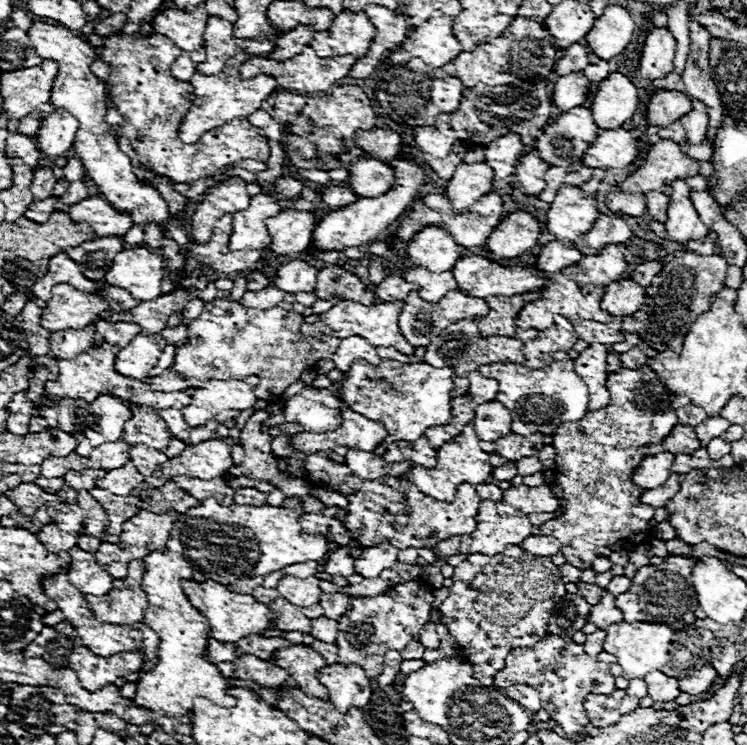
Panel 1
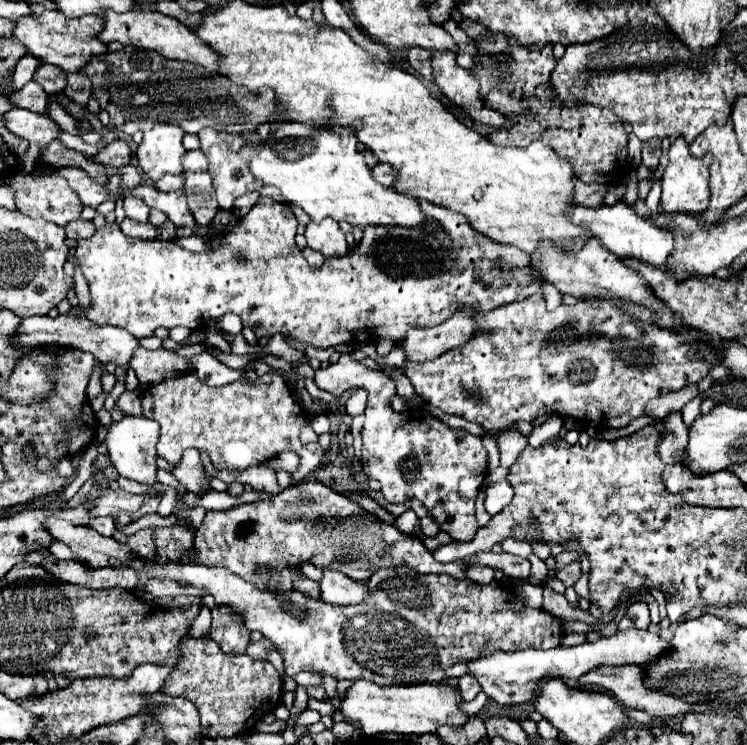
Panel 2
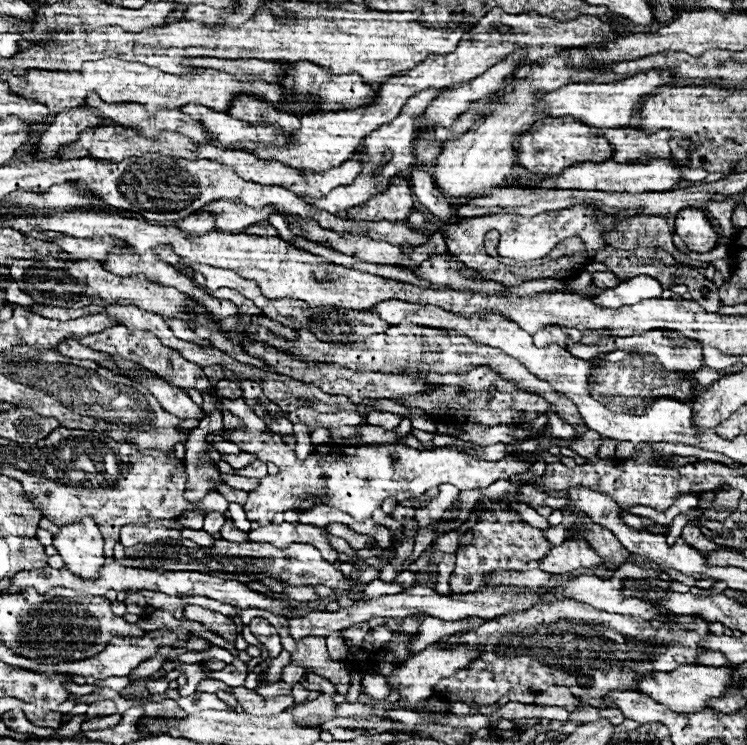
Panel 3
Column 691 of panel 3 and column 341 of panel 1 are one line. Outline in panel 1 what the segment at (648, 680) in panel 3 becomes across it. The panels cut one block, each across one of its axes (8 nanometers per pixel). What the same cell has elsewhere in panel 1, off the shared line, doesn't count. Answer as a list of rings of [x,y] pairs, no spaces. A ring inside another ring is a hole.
[[[332,664],[322,668],[316,674],[318,680],[328,688],[328,700],[340,710],[348,712],[348,708],[364,708],[370,702],[372,686],[368,676],[358,666],[342,666]]]

